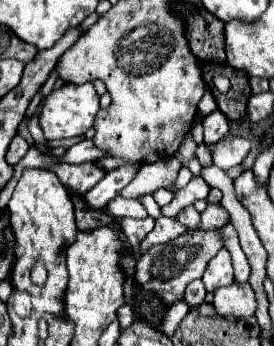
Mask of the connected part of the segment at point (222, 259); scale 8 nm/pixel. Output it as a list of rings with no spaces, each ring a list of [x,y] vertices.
[[[220,249],[218,255],[208,263],[202,281],[206,285],[206,291],[216,291],[218,287],[234,283],[234,269],[230,261],[230,253],[226,249]]]

